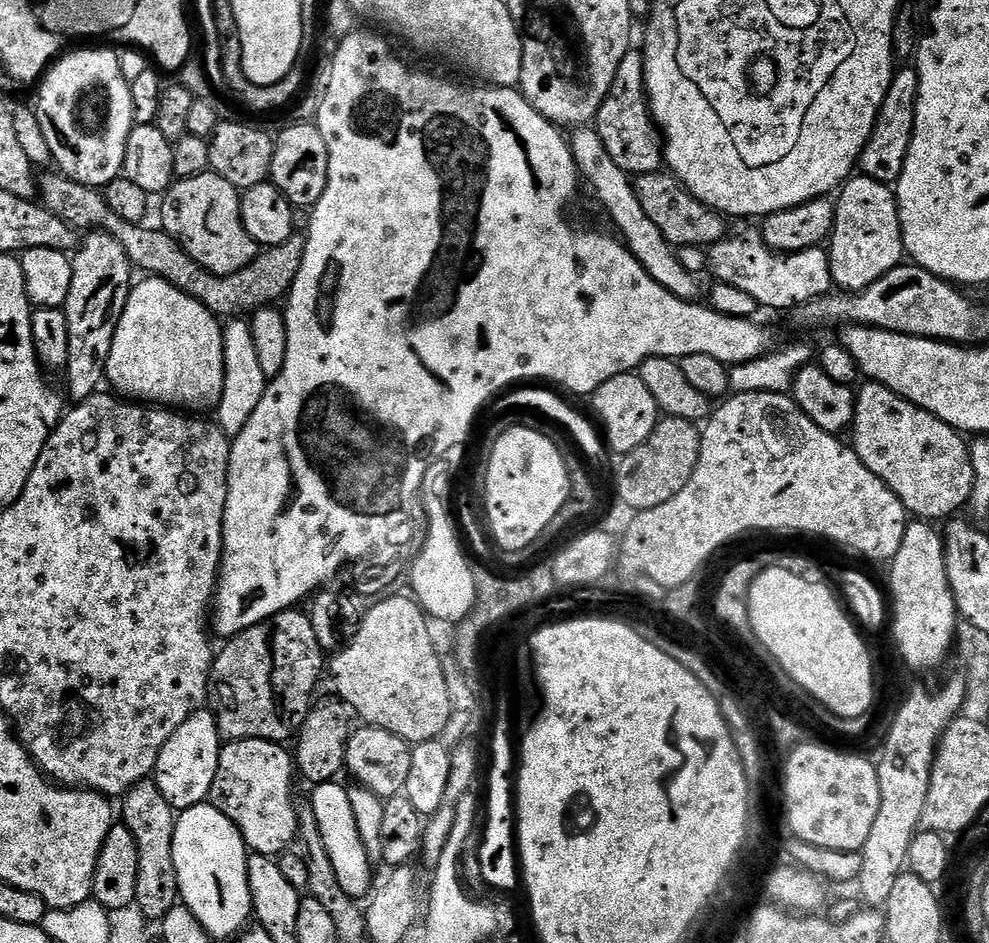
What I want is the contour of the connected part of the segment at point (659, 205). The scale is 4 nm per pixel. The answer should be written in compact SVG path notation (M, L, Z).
M661 170L637 176L634 187L638 202L642 202L642 210L646 210L650 222L654 222L654 226L658 226L658 230L662 230L665 238L677 249L682 246L698 246L707 250L729 235L729 221L721 213L698 202L671 172Z

